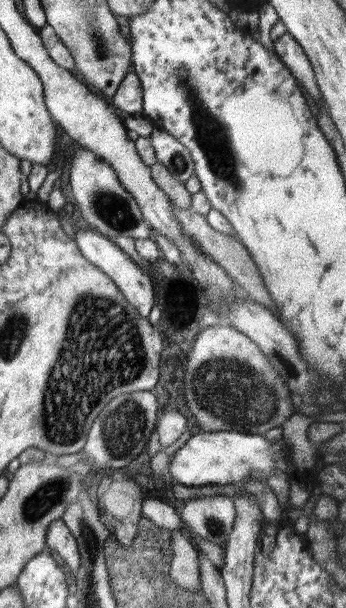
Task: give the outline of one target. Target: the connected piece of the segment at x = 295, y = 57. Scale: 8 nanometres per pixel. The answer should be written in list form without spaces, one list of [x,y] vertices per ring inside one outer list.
[[[284,32],[276,41],[274,49],[297,81],[300,81],[316,103],[324,104],[320,89],[316,83],[313,67],[302,46],[288,32]]]

